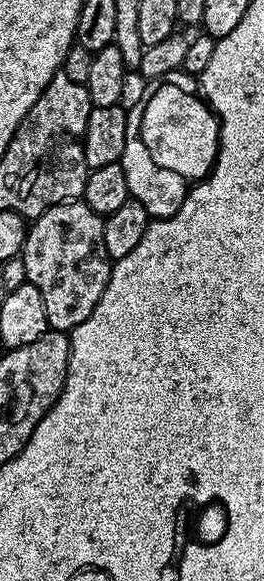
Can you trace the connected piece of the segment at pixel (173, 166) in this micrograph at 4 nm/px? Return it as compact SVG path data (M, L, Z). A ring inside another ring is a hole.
M158 83L157 88L144 99L141 140L149 150L149 154L162 170L175 172L189 182L200 181L214 169L219 155L219 121L210 105L192 91Z

